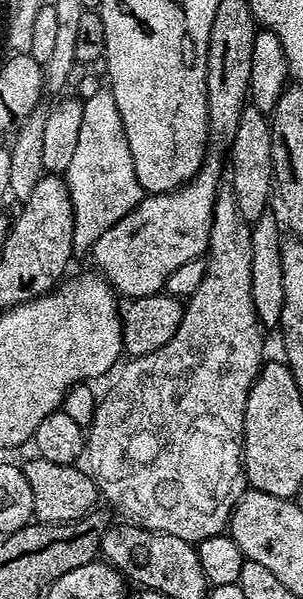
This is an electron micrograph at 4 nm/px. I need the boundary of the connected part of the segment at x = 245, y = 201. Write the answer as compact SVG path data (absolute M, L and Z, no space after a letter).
M251 103L244 106L242 119L238 119L238 131L234 131L234 143L230 150L230 188L238 203L238 211L250 223L255 223L263 213L269 212L268 196L274 193L272 176L272 126L269 118Z

